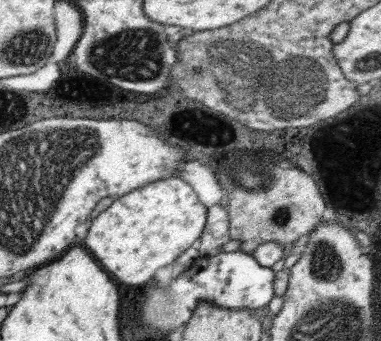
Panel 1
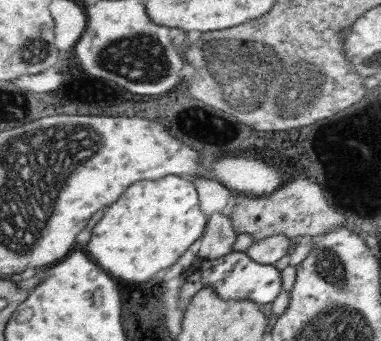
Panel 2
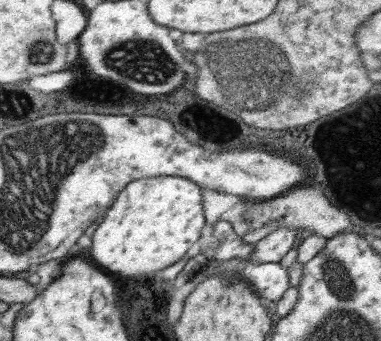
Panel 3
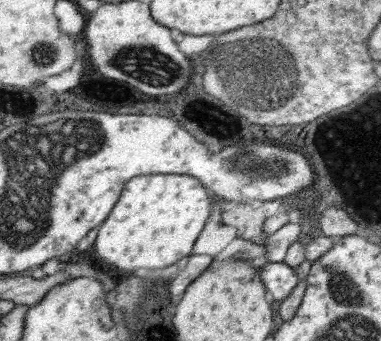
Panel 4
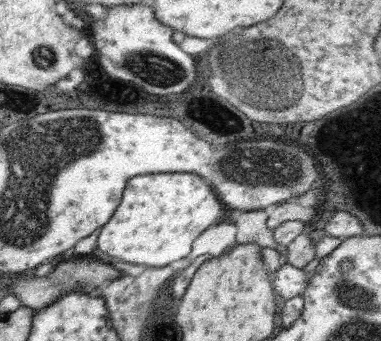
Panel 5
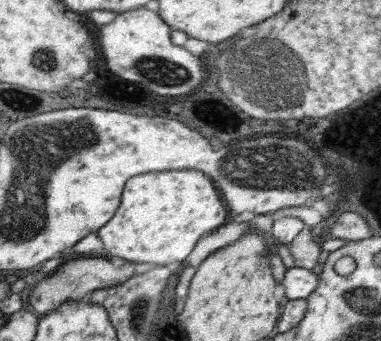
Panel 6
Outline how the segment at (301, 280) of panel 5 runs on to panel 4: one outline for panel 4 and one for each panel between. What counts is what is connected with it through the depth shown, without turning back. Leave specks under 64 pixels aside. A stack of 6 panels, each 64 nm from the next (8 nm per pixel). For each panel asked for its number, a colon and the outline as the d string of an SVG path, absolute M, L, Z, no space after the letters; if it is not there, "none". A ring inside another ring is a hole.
4: M271 262L271 264L261 266L259 278L261 278L269 298L279 300L279 302L283 302L291 294L291 290L299 284L291 266L283 264L283 262Z

